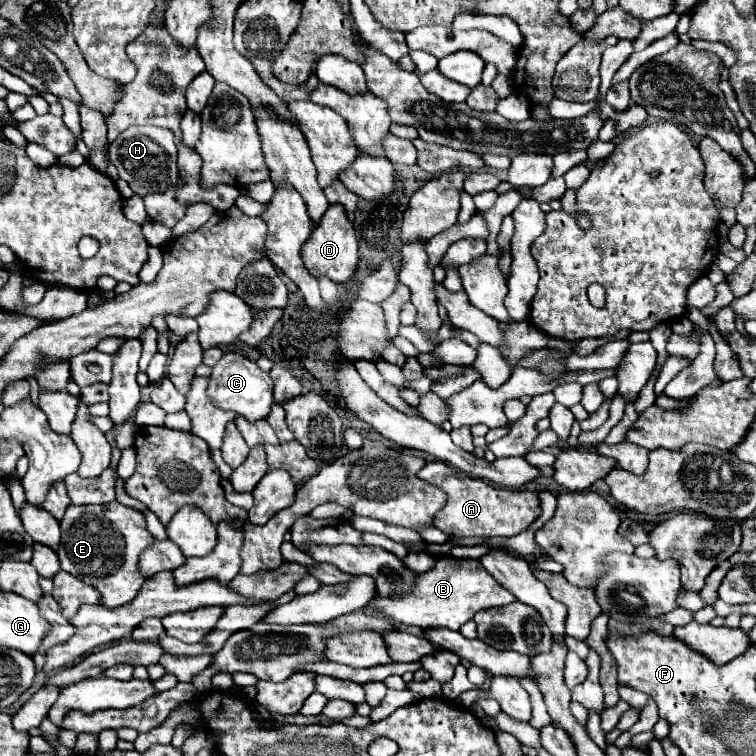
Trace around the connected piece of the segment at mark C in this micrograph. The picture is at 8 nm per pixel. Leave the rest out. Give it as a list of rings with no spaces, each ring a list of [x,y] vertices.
[[[228,352],[212,368],[206,394],[210,396],[210,402],[214,406],[224,408],[224,410],[232,410],[232,412],[244,416],[246,420],[256,422],[256,420],[262,420],[270,414],[270,406],[274,402],[272,400],[272,388],[274,388],[272,378],[266,372],[262,372],[256,366],[256,362],[244,358],[236,352]]]

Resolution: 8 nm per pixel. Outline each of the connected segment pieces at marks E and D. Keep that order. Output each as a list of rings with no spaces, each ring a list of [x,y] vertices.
[[[120,502],[102,506],[70,506],[60,520],[60,564],[62,570],[78,576],[82,582],[98,588],[102,604],[118,608],[128,604],[144,584],[144,576],[138,570],[138,556],[146,546],[154,542],[146,530],[142,512],[128,508]]]
[[[332,204],[324,212],[322,220],[314,226],[310,238],[302,246],[302,260],[310,274],[316,278],[328,276],[334,282],[348,282],[354,276],[358,264],[358,240],[354,234],[354,224],[342,206]]]

